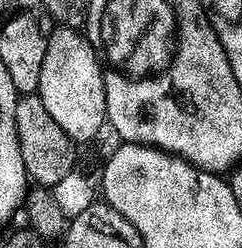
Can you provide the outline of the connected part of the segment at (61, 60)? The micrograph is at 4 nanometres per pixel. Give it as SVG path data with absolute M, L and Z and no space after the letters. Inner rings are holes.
M60 29L48 37L38 90L42 103L46 103L46 111L50 111L50 116L58 122L62 131L66 131L73 143L94 140L100 128L105 128L108 116L101 58L91 40L83 32L80 33Z

